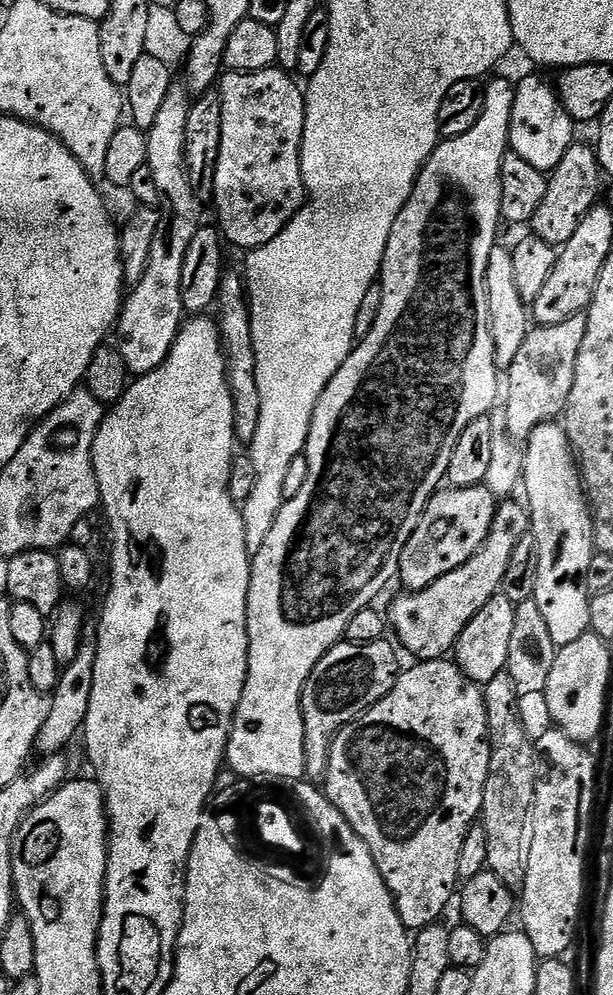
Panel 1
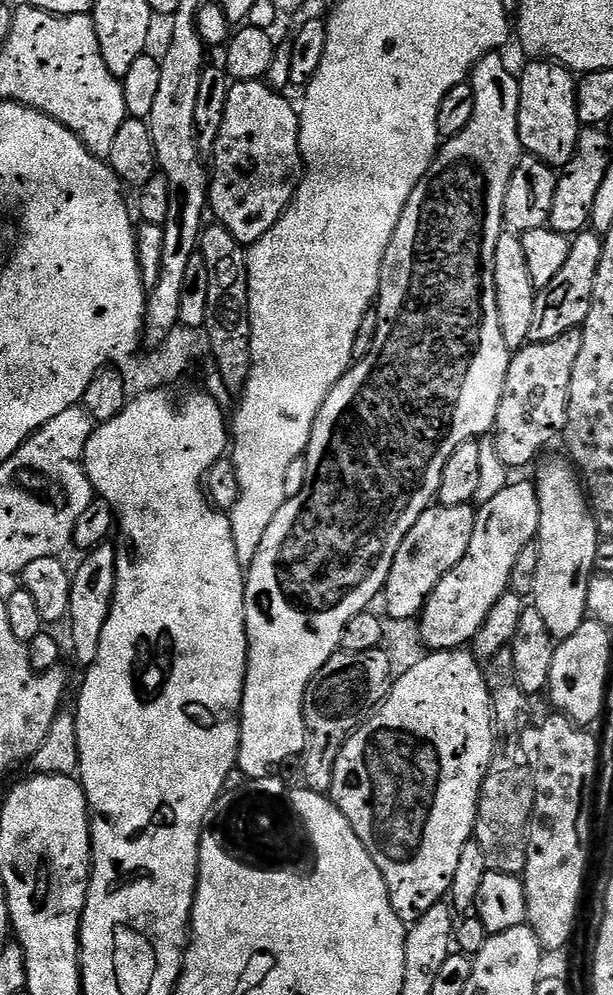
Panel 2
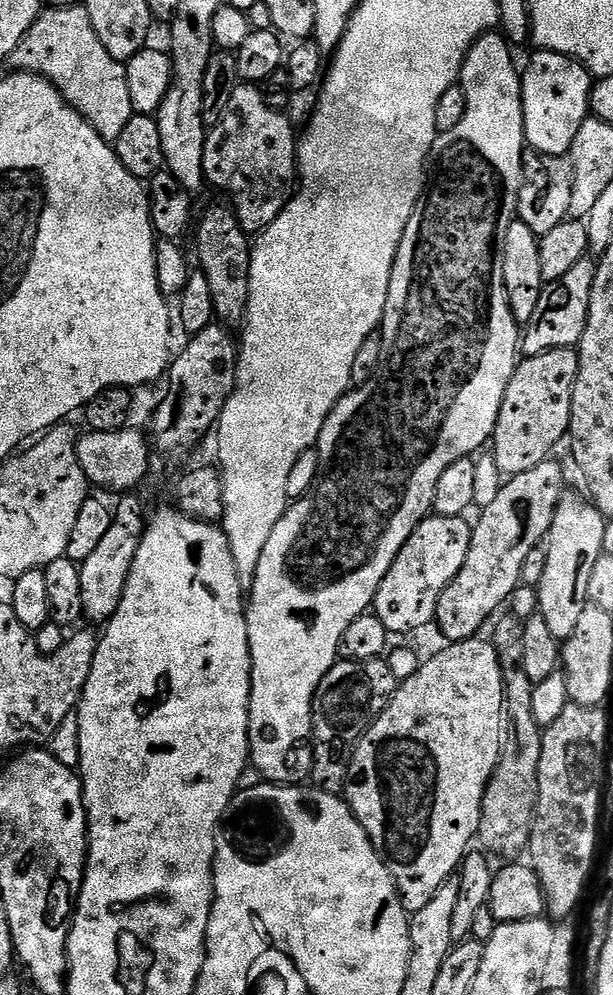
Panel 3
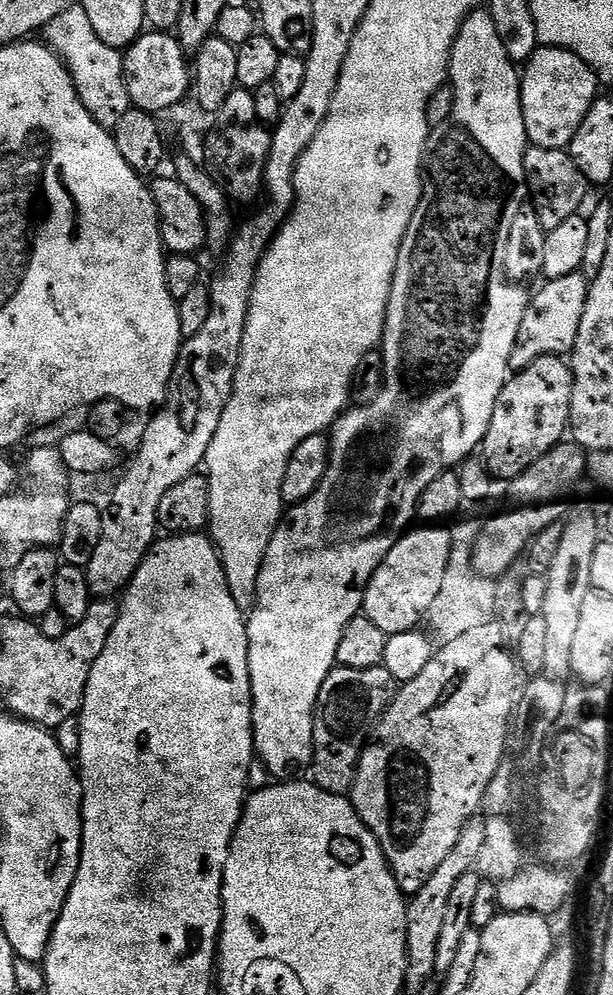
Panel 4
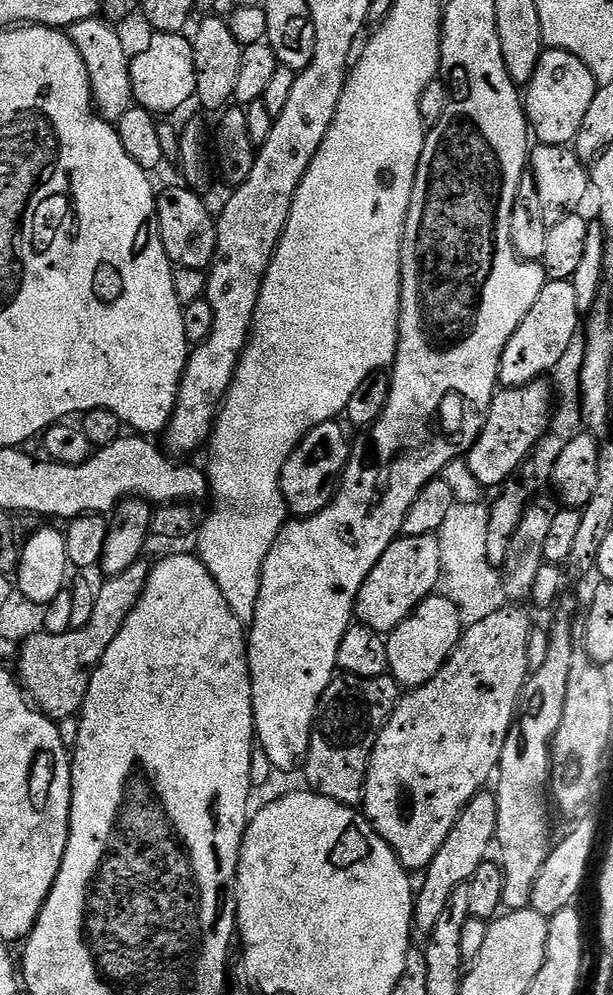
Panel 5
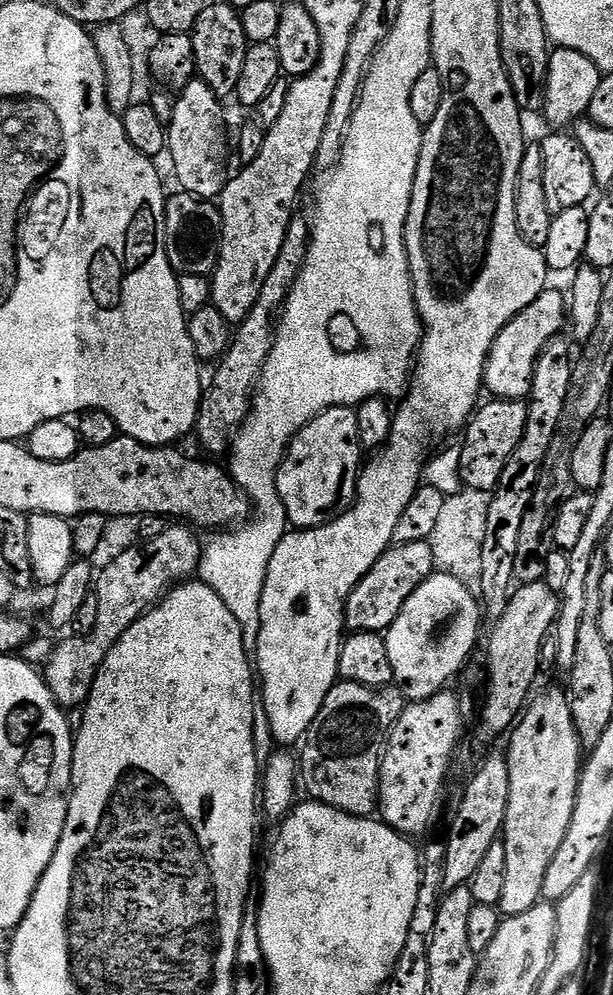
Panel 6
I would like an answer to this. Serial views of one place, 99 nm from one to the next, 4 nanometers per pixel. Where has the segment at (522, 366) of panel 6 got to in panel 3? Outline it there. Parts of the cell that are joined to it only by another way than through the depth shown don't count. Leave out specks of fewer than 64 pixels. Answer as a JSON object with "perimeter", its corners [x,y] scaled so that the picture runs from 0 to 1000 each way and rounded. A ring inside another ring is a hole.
{"perimeter":[[[949,260],[928,273],[917,275],[904,287],[887,288],[878,299],[878,309],[871,312],[871,320],[865,320],[852,334],[855,358],[876,358],[891,352],[940,350],[945,347],[962,316],[962,291],[969,287],[972,266],[971,260]]]}

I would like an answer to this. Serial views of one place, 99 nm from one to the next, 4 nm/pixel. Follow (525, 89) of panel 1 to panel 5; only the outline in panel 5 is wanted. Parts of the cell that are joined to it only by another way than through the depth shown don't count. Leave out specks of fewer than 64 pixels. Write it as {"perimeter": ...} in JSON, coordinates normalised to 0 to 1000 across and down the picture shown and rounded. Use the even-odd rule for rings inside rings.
{"perimeter":[[[894,48],[878,58],[878,70],[871,70],[871,78],[865,78],[852,96],[866,136],[883,145],[931,146],[943,131],[949,131],[949,122],[956,119],[974,87],[969,74],[949,58],[915,48]]]}

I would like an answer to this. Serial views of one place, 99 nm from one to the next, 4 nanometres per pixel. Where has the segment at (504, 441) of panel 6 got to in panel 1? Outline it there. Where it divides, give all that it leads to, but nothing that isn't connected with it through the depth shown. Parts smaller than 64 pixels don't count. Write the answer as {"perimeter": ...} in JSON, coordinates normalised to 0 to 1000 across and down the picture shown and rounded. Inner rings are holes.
{"perimeter":[[[945,314],[936,320],[923,320],[923,324],[904,328],[869,329],[858,344],[852,344],[838,364],[825,371],[829,403],[822,406],[819,426],[837,443],[860,443],[878,428],[905,423],[918,415],[930,400],[930,388],[936,388],[936,372],[943,368],[949,340],[956,340],[958,323],[958,317]]]}

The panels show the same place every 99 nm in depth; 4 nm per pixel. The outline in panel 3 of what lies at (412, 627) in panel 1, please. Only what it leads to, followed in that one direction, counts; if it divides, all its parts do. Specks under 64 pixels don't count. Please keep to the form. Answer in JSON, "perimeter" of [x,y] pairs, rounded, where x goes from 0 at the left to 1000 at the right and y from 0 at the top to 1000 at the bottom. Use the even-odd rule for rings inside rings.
{"perimeter":[[[886,462],[871,472],[817,485],[812,501],[781,516],[783,524],[775,524],[760,565],[715,601],[710,625],[732,645],[772,642],[781,636],[777,634],[834,604],[838,592],[850,590],[852,565],[892,540],[904,513],[923,494],[920,474],[904,463]]]}

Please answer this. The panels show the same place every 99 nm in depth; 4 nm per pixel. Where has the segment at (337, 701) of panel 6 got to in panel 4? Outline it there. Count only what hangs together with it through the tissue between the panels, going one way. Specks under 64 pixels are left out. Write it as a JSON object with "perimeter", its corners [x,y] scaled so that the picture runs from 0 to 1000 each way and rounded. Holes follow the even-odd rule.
{"perimeter":[[[553,669],[542,672],[532,685],[525,685],[525,693],[519,697],[519,706],[509,719],[512,734],[507,787],[517,788],[538,798],[568,800],[573,797],[594,749],[608,739],[613,729],[620,727],[620,721],[631,716],[648,694],[649,684],[643,677],[636,677],[636,673],[623,669],[597,673]]]}

